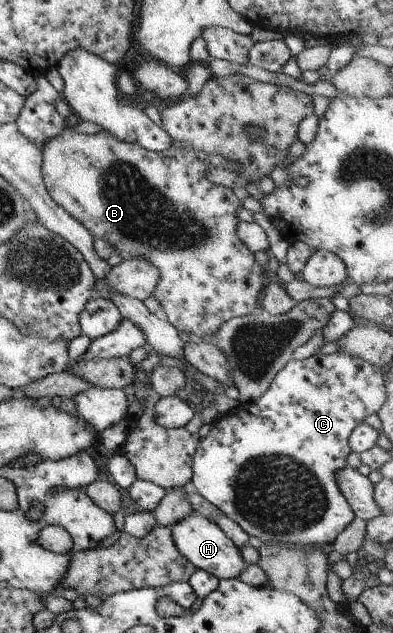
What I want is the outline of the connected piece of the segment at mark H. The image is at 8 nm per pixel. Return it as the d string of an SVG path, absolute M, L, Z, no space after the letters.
M191 513L168 528L177 551L197 570L206 571L220 580L221 578L237 578L245 568L238 547L233 545L233 542L215 522L206 517Z

